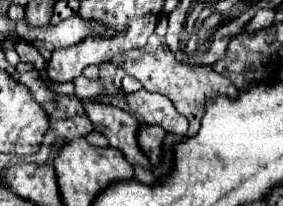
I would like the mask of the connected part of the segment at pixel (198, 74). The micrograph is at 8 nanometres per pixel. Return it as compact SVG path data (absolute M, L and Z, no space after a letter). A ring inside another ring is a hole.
M152 35L150 41L146 43L146 47L142 47L138 51L128 51L124 55L116 55L110 63L114 67L122 67L126 71L126 75L132 75L138 81L142 81L146 91L166 95L174 103L174 107L190 121L188 135L196 135L200 129L200 119L204 113L206 97L214 97L218 93L236 97L236 93L238 93L238 89L230 83L230 79L212 71L212 67L206 67L206 65L196 67L196 65L188 65L188 63L178 63L174 53L168 49L166 41L158 35Z

